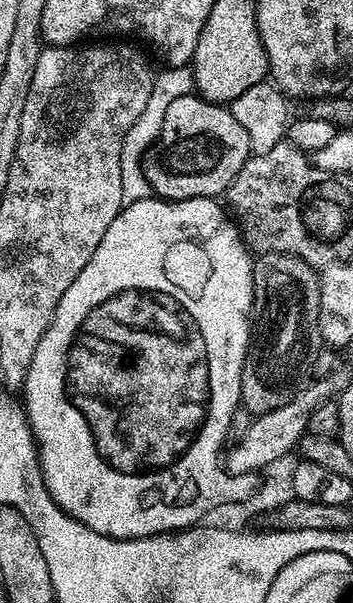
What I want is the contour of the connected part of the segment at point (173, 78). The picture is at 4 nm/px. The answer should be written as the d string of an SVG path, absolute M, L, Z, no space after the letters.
M189 66L162 69L162 72L159 70L155 74L152 93L148 93L148 105L144 105L144 113L140 113L140 117L136 117L132 129L128 129L120 149L120 189L126 203L151 198L152 190L149 181L146 180L144 166L146 152L158 140L158 134L164 125L164 117L168 113L168 105L172 105L172 101L176 101L176 97L184 97L194 90L194 73Z

